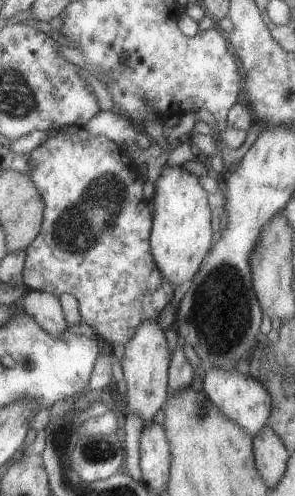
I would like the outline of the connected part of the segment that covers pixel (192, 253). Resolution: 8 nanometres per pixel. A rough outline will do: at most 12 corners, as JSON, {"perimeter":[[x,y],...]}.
{"perimeter":[[166,164],[155,181],[152,256],[187,285],[213,245],[208,193]]}

